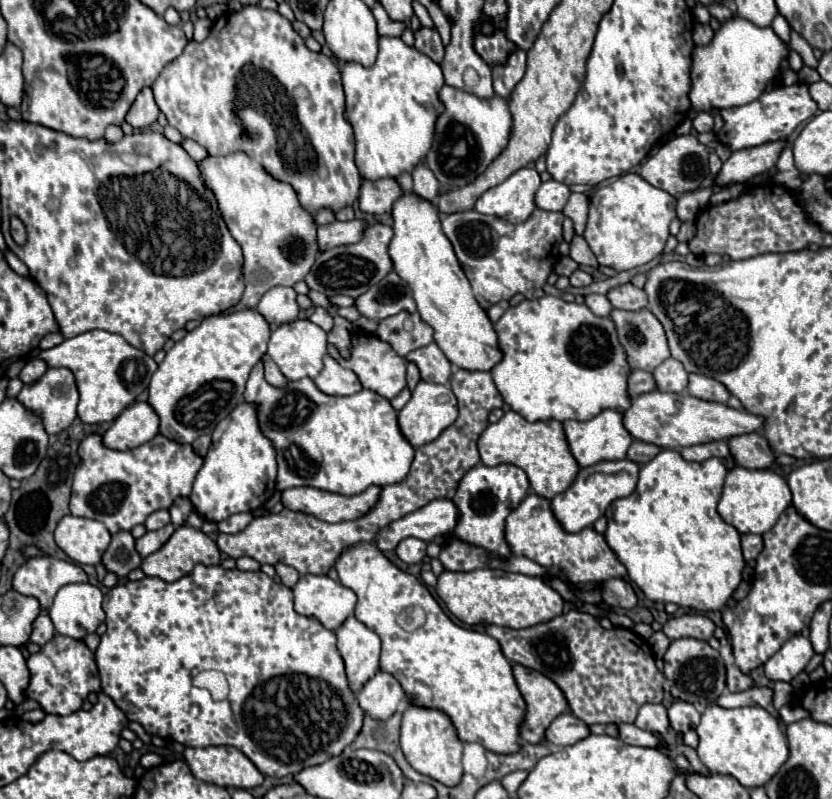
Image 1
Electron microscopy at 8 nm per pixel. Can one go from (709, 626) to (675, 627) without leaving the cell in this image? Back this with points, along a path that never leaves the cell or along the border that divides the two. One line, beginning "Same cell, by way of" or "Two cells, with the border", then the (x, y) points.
Same cell, by way of (680, 624)

